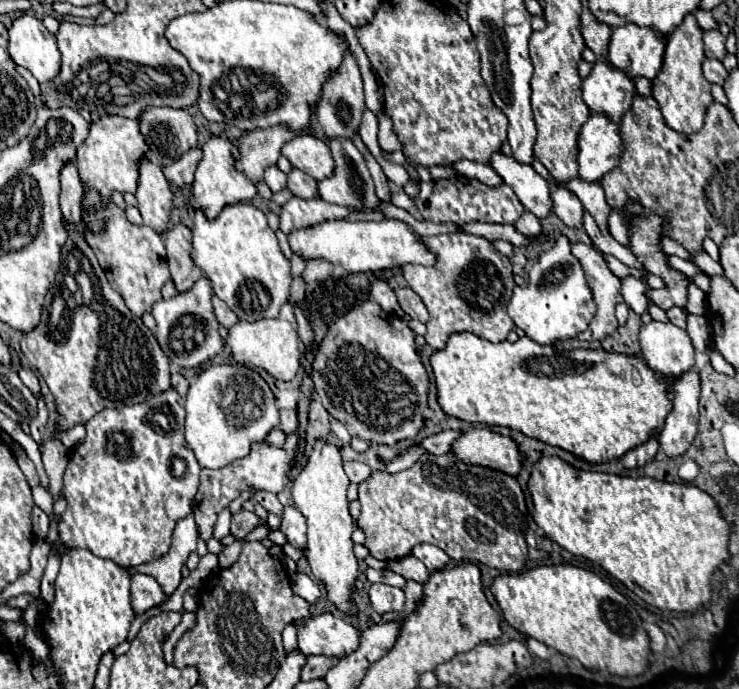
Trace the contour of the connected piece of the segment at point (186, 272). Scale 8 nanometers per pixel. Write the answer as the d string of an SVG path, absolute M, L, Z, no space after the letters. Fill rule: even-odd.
M184 224L174 226L166 234L166 250L168 250L168 264L172 280L176 282L176 288L184 292L202 276L202 270L192 260L192 230Z

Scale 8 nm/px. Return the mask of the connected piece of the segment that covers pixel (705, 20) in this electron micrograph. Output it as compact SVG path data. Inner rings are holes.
M698 10L698 12L694 12L694 16L696 16L698 26L700 26L702 30L718 30L718 22L714 20L714 16L712 16L710 12Z

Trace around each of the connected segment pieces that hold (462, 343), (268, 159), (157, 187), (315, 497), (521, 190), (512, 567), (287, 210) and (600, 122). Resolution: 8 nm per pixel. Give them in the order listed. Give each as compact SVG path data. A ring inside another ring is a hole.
M458 332L448 338L444 350L434 352L430 364L436 376L438 404L446 414L466 422L520 430L526 436L570 450L592 464L622 458L650 436L660 434L664 418L672 410L672 400L668 398L668 388L674 382L672 376L652 370L642 356L608 352L604 348L556 352L554 346L540 346L528 336L516 342L502 340L492 344L470 332Z
M264 128L264 130L252 130L246 136L238 138L236 140L240 148L238 170L246 172L250 180L260 182L264 170L268 166L274 166L276 160L280 158L282 146L298 134L300 132L290 132L290 128Z
M144 158L140 164L136 198L144 224L150 226L156 234L166 232L166 224L172 210L172 192L166 184L166 178L162 176L162 170L148 158Z
M316 440L314 444L314 450L308 458L308 464L302 468L302 472L296 476L294 480L294 488L292 488L292 498L294 498L294 504L296 508L302 512L302 516L306 518L306 524L308 524L308 552L306 552L306 558L310 562L310 568L312 568L312 574L324 584L326 592L328 592L328 600L340 610L340 612L346 612L350 614L350 610L356 606L354 604L354 598L352 598L352 588L354 588L354 582L358 578L358 560L352 552L352 538L350 534L354 532L354 520L348 512L348 500L346 500L346 488L348 488L350 480L342 468L342 458L340 458L340 452L336 446L328 444L326 440Z
M494 152L494 156L490 158L490 166L516 192L526 210L530 210L538 218L546 218L548 214L552 214L550 184L532 166L518 164L502 152Z
M446 452L442 456L424 454L418 462L414 462L414 466L396 474L390 474L386 470L374 470L364 482L358 484L358 494L362 502L358 526L362 526L366 534L366 548L378 560L404 558L416 544L428 542L442 548L454 560L482 562L490 568L506 572L520 572L526 564L528 546L524 540L522 524L528 506L518 480L510 474L486 466L482 468L474 464L464 464L454 452Z
M292 196L280 212L280 230L284 234L290 234L294 230L302 230L302 228L310 228L310 226L318 226L324 220L338 220L338 218L346 218L346 214L350 214L352 210L324 202L322 198L314 198L314 200L302 200Z
M592 114L590 120L582 126L578 136L578 166L580 166L580 178L586 182L600 180L606 172L614 170L622 156L622 138L620 138L620 124L614 122L606 114Z

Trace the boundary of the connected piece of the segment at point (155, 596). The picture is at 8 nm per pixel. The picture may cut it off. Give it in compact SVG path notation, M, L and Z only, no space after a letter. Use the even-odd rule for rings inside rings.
M134 574L132 576L132 604L136 614L142 614L144 610L162 604L168 600L162 586L156 582L156 578L148 574Z

